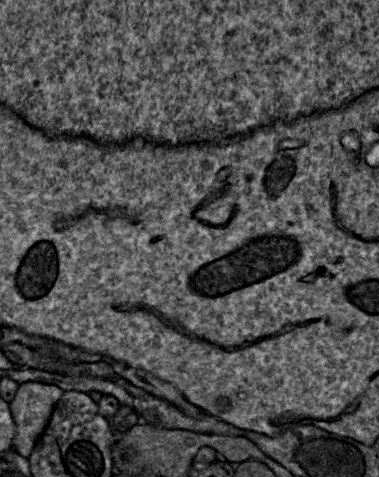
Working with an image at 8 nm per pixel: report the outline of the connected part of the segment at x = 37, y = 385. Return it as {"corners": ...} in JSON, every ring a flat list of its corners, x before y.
{"corners":[[35,381,19,384,9,407,16,425,13,449,22,457,31,455,63,392,58,386]]}

